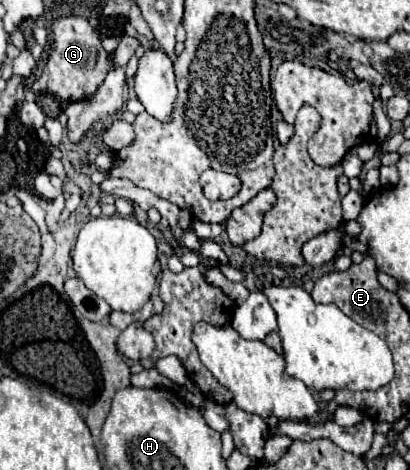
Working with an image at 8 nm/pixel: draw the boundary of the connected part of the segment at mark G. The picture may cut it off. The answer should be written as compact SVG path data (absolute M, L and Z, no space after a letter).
M62 17L52 25L52 49L48 51L46 67L42 75L34 81L32 91L48 91L62 101L80 101L84 97L90 97L102 79L106 77L108 69L112 67L110 55L100 45L98 31L84 19L84 17Z

